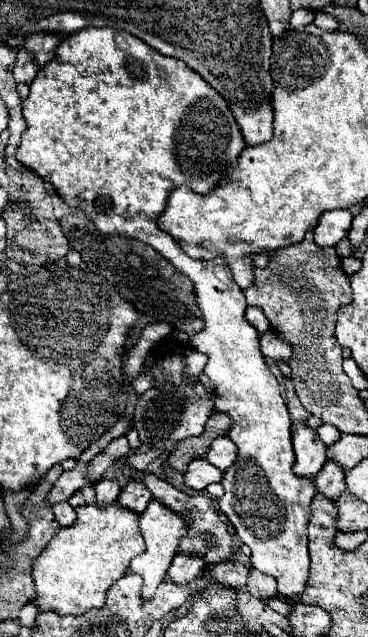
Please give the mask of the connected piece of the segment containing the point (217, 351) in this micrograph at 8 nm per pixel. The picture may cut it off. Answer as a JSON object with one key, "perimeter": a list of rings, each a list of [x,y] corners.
{"perimeter":[[[82,28],[70,36],[66,36],[60,44],[60,48],[56,50],[56,56],[40,68],[40,72],[36,74],[34,82],[30,84],[30,94],[28,98],[22,100],[22,114],[28,122],[28,128],[24,130],[22,134],[22,142],[18,146],[18,152],[16,152],[16,160],[20,164],[24,164],[26,168],[30,168],[32,172],[36,172],[38,176],[42,176],[46,182],[50,178],[52,186],[56,188],[58,196],[72,208],[80,208],[86,212],[88,218],[92,218],[92,222],[96,224],[96,228],[100,228],[100,232],[104,234],[126,234],[130,238],[136,238],[148,246],[152,246],[156,252],[160,252],[174,268],[178,268],[182,274],[186,274],[192,282],[194,282],[194,292],[196,292],[196,298],[198,298],[198,304],[202,308],[202,314],[204,314],[204,322],[206,322],[206,328],[202,332],[198,332],[196,336],[192,336],[192,344],[196,350],[204,352],[208,356],[208,364],[204,368],[204,374],[212,380],[214,384],[214,390],[216,390],[216,410],[220,412],[226,412],[234,424],[228,432],[228,438],[238,446],[238,460],[232,468],[228,468],[224,472],[224,480],[222,480],[222,486],[226,490],[226,494],[220,498],[218,506],[220,510],[228,516],[228,520],[232,522],[234,530],[236,530],[236,536],[252,550],[252,556],[250,560],[254,560],[254,568],[264,572],[264,574],[270,574],[276,578],[278,582],[278,592],[286,598],[294,596],[294,594],[300,594],[304,584],[306,584],[306,578],[308,578],[308,568],[310,568],[310,558],[308,551],[308,534],[306,534],[306,526],[308,526],[308,520],[310,520],[310,502],[312,498],[316,496],[316,486],[310,478],[304,478],[304,476],[296,476],[292,466],[294,466],[294,450],[292,450],[292,442],[290,442],[290,430],[292,430],[292,422],[290,422],[290,416],[288,416],[288,410],[286,410],[286,404],[280,396],[280,388],[278,388],[278,380],[270,374],[266,362],[264,362],[264,356],[260,352],[260,336],[256,332],[254,326],[250,326],[244,318],[244,310],[246,310],[246,300],[244,300],[244,294],[240,290],[240,286],[232,280],[232,272],[228,268],[228,264],[224,264],[224,258],[216,258],[214,262],[202,262],[202,260],[194,260],[190,258],[178,244],[172,242],[172,236],[168,236],[166,232],[162,232],[160,228],[156,228],[156,220],[158,216],[162,214],[162,208],[166,208],[166,200],[168,200],[168,194],[176,188],[176,186],[188,186],[192,188],[194,192],[200,192],[200,194],[206,194],[210,192],[220,178],[226,178],[226,174],[230,174],[232,170],[232,164],[236,164],[236,158],[238,154],[244,150],[246,142],[244,142],[244,136],[234,120],[234,114],[230,110],[230,106],[226,104],[226,100],[198,74],[194,72],[192,68],[188,68],[182,60],[178,58],[168,58],[168,56],[162,56],[158,54],[154,48],[150,48],[148,44],[144,44],[140,38],[136,38],[134,34],[126,32],[126,30],[116,30],[116,28]]]}

